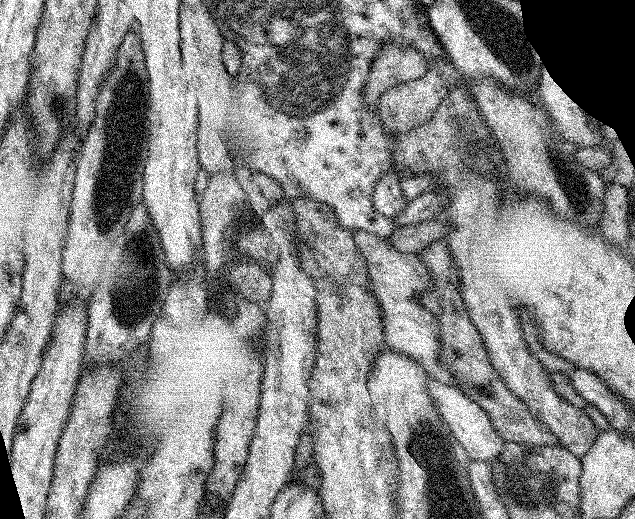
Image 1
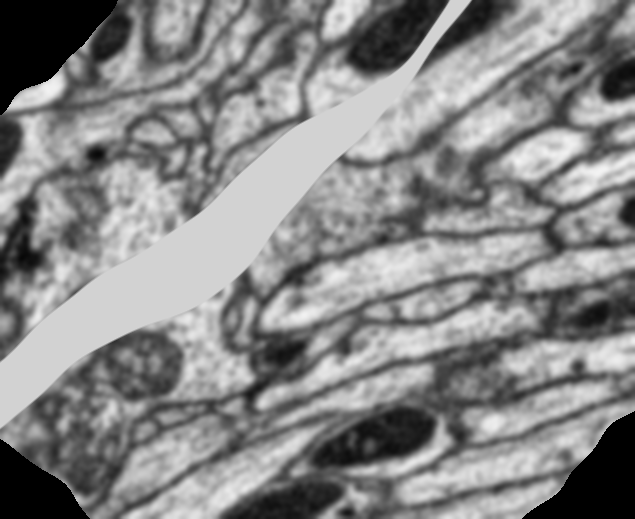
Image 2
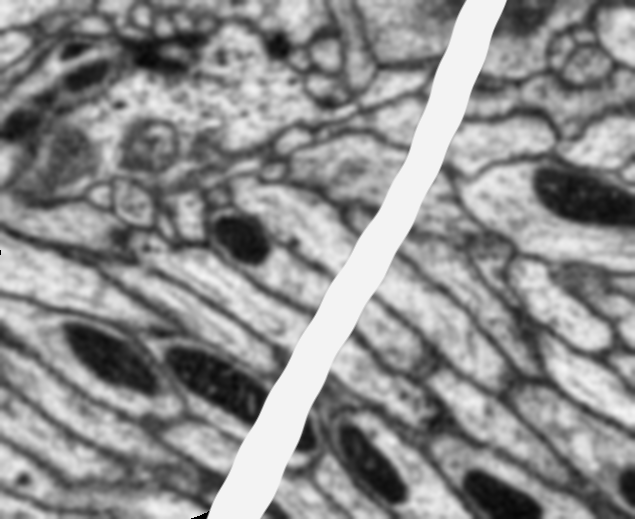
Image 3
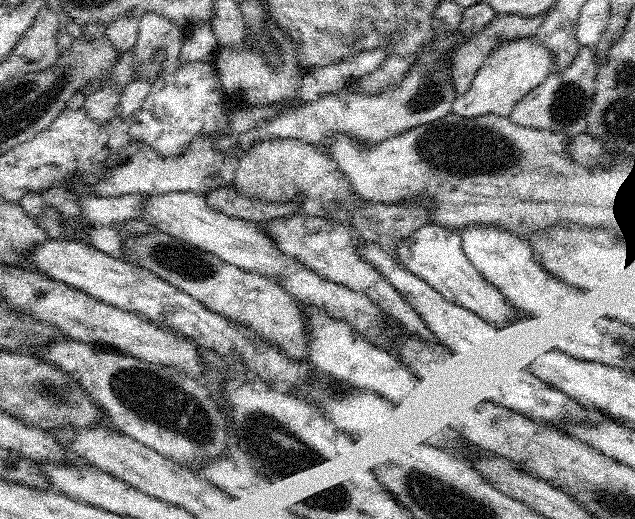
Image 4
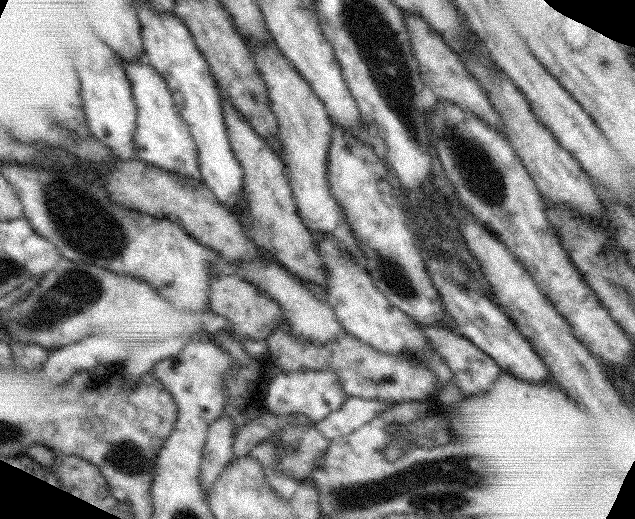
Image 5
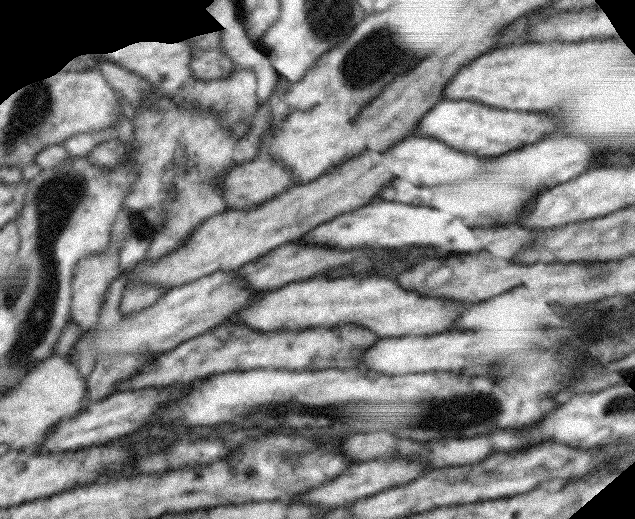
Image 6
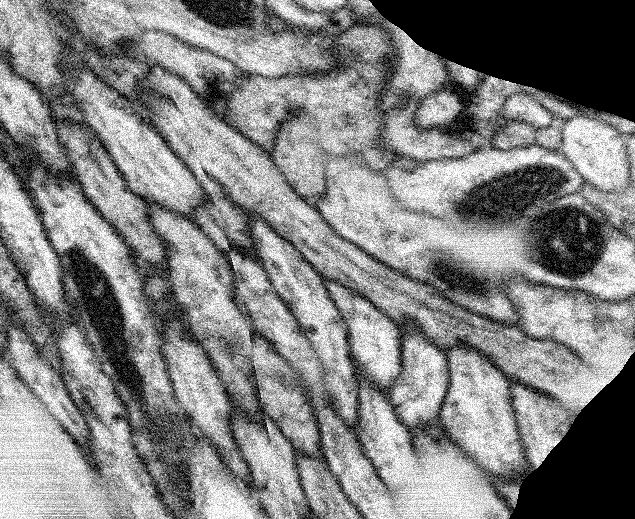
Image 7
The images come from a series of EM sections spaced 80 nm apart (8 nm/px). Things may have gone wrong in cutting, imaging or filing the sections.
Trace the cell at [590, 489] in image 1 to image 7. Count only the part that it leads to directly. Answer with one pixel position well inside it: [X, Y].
[594, 146]

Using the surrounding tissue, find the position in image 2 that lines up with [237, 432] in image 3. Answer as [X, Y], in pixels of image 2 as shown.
[400, 466]

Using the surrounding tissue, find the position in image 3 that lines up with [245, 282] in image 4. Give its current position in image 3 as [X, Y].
[295, 264]

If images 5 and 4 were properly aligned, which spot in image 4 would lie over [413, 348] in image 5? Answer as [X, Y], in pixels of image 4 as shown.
[113, 204]

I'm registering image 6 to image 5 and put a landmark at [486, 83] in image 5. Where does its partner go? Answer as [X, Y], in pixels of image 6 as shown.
[379, 498]

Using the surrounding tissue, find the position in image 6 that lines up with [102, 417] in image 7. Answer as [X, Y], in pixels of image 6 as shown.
[379, 450]

